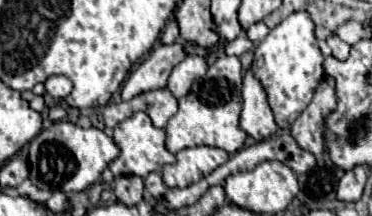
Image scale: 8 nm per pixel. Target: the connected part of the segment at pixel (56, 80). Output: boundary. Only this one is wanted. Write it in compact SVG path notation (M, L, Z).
M51 75L47 81L45 81L45 89L51 97L55 99L63 99L71 93L73 89L73 83L69 79L65 79L63 75Z

